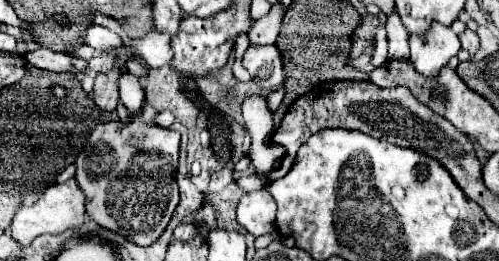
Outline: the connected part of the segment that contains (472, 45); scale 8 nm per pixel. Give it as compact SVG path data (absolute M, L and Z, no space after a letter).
M466 29L462 35L460 35L460 41L462 41L462 49L466 49L466 51L470 51L472 55L478 51L478 47L480 47L480 41L478 41L478 35L474 33L474 31L470 31L470 29Z

